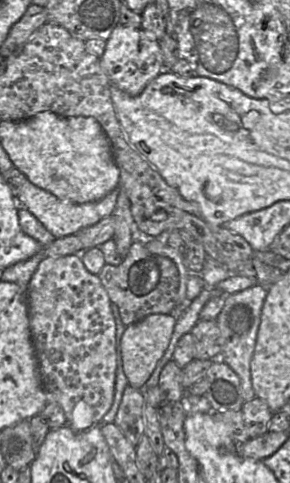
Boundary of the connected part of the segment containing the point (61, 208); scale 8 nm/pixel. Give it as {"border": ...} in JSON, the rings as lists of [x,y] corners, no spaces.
{"border":[[[26,179],[16,199],[20,207],[31,212],[55,238],[61,238],[76,234],[79,230],[92,226],[110,216],[115,209],[118,195],[119,188],[115,188],[100,200],[78,204],[60,199]]]}

